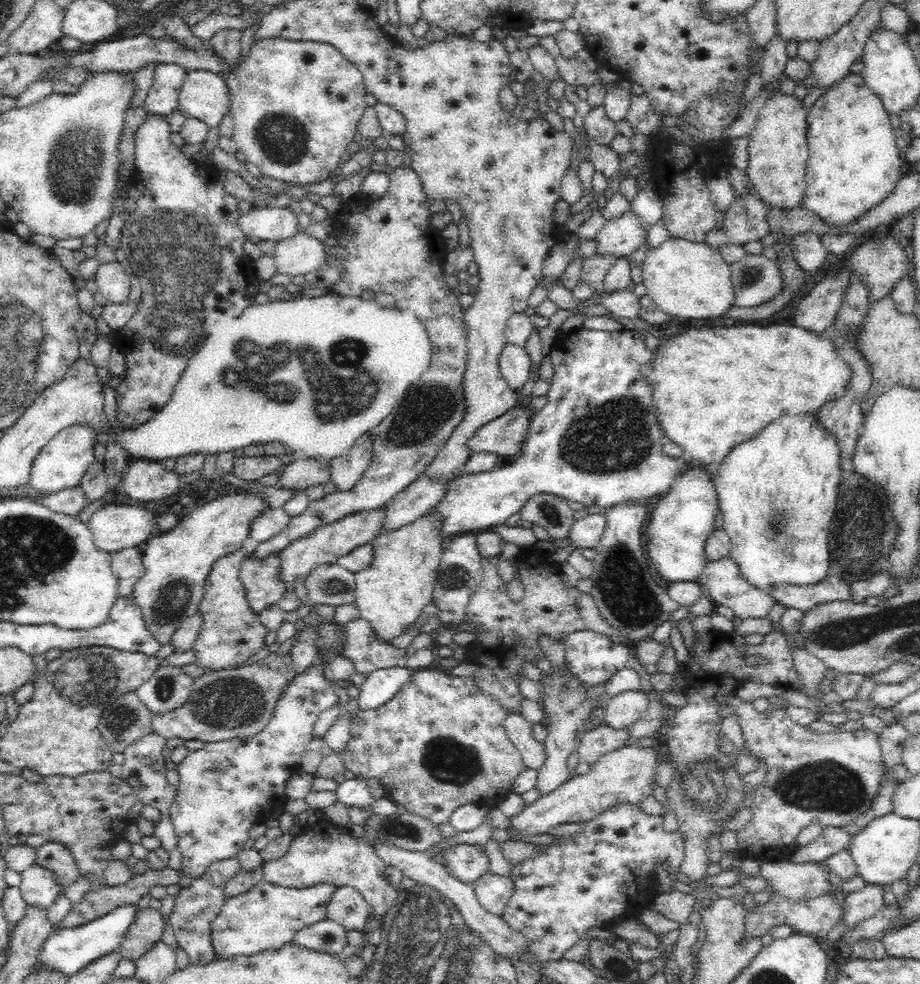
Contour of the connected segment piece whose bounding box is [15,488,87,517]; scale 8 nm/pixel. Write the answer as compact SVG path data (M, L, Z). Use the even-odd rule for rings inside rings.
M27 488L17 492L15 497L21 497L22 499L32 498L34 502L48 507L51 512L66 514L72 517L77 517L83 507L87 506L84 493L80 488L50 494L35 494Z

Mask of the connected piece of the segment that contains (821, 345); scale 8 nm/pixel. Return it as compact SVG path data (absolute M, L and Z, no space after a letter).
M742 324L734 325L734 328L702 328L700 332L690 330L686 336L680 336L674 342L670 340L670 344L666 344L664 350L666 352L658 352L658 358L654 354L654 360L646 366L642 364L642 368L638 368L638 370L642 370L642 376L646 376L652 384L656 384L654 404L656 404L657 421L668 441L676 442L678 446L681 446L689 461L703 466L719 466L728 456L729 451L733 449L732 446L740 446L740 442L746 442L748 438L752 438L752 434L760 434L760 430L764 430L764 426L768 426L768 422L772 422L772 418L780 418L780 414L810 415L817 412L828 402L828 398L834 400L844 395L849 379L852 378L852 369L843 358L838 356L837 348L828 333L810 332L796 325L768 325L768 328L762 328L758 325Z

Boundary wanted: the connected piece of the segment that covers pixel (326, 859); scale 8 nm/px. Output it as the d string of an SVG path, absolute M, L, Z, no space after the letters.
M331 824L320 833L306 833L294 837L286 855L278 860L264 862L263 880L270 884L300 889L311 887L316 883L329 883L334 887L351 886L360 892L369 906L369 915L372 915L374 924L384 924L388 910L395 904L397 894L396 886L390 884L384 875L386 863L376 855L372 845L356 831Z

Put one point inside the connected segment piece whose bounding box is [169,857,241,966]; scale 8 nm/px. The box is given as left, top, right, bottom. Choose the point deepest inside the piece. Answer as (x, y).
(196, 906)

